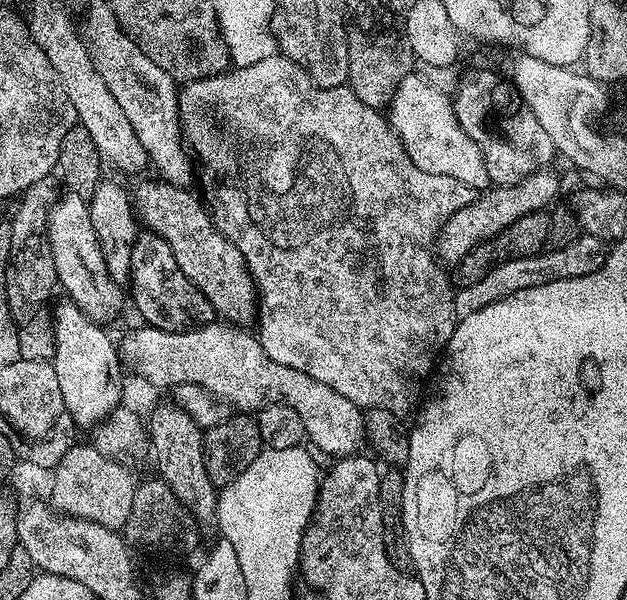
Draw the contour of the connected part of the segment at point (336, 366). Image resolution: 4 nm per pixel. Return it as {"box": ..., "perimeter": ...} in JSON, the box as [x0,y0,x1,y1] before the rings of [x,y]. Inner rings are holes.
{"box":[178,59,476,417],"perimeter":[[[290,59],[282,63],[282,67],[286,67],[286,71],[282,71],[282,75],[286,75],[286,83],[282,83],[282,103],[278,103],[278,107],[274,107],[274,99],[266,103],[262,87],[258,87],[258,95],[254,95],[250,87],[238,87],[238,79],[222,79],[219,75],[212,75],[209,79],[197,79],[195,83],[185,84],[178,91],[181,138],[193,158],[202,162],[205,198],[215,227],[240,251],[254,279],[254,286],[258,289],[256,336],[264,353],[278,365],[286,365],[316,378],[361,409],[388,409],[388,413],[406,417],[410,410],[415,410],[422,382],[429,375],[431,378],[446,344],[450,342],[454,325],[459,320],[454,311],[455,288],[451,276],[442,272],[444,267],[436,258],[434,246],[443,225],[454,213],[464,209],[464,205],[474,202],[476,192],[464,185],[464,181],[456,181],[456,177],[440,177],[436,173],[424,173],[424,169],[416,169],[402,142],[391,131],[383,112],[364,105],[349,86],[317,87],[304,73],[304,69],[300,69],[300,65]]]}

